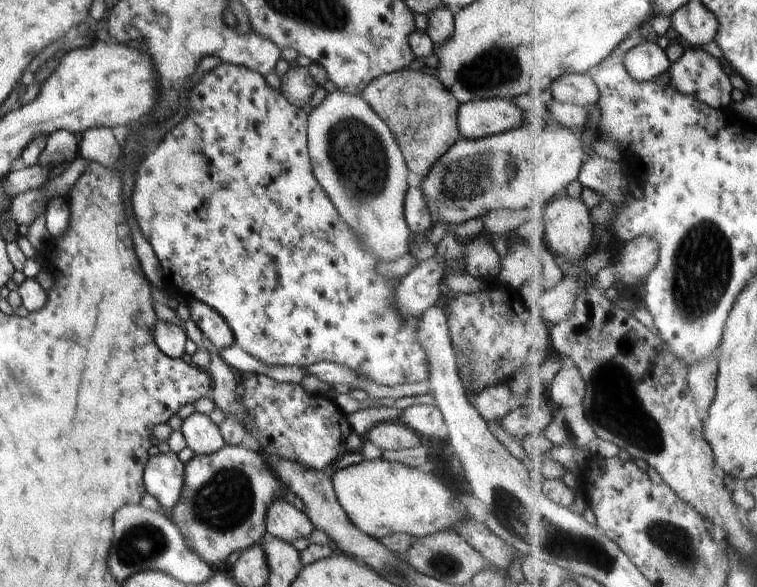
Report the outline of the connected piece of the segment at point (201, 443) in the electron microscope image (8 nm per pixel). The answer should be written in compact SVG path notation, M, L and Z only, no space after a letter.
M198 411L183 420L181 432L194 455L209 455L226 445L219 426Z

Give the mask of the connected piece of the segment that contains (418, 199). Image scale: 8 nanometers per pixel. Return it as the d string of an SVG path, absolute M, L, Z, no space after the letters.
M410 187L404 200L404 218L412 234L428 234L434 226L424 194L418 187Z

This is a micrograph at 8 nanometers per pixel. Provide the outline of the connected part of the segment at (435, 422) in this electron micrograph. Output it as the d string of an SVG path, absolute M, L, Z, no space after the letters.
M424 404L406 407L400 412L397 420L406 424L410 430L414 430L421 438L438 439L440 430L442 430L445 423L437 406Z

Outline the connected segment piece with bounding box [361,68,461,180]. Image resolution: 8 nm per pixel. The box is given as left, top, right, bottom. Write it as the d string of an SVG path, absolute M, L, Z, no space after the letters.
M411 69L383 74L374 78L362 91L362 100L376 112L392 131L402 151L406 166L422 180L428 170L438 162L460 139L457 112L461 104L432 74Z

